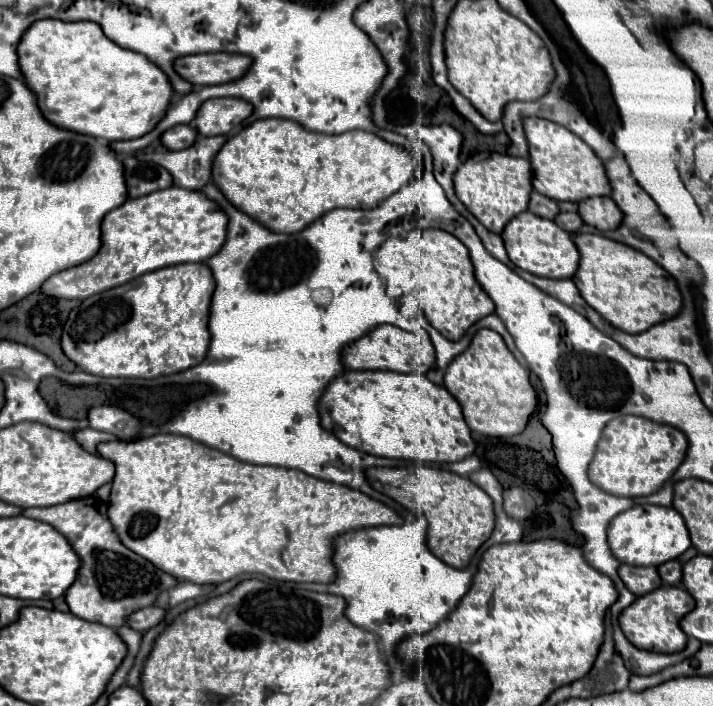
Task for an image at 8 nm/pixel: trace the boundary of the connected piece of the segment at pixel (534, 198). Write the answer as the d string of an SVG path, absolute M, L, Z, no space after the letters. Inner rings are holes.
M532 192L530 194L530 202L528 202L528 210L532 214L538 214L542 218L554 218L558 214L558 206L554 200L538 194L538 192Z

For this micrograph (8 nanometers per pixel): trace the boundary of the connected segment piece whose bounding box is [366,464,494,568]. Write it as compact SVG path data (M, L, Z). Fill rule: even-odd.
M418 464L416 468L368 468L366 480L378 492L390 496L408 510L420 510L428 520L428 546L450 566L466 568L474 552L488 540L494 528L492 500L466 476Z

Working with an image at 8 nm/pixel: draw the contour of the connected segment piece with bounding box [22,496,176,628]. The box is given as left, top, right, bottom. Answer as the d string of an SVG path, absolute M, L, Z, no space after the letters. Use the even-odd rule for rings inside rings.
M88 496L48 508L26 508L22 510L22 514L56 528L72 544L74 552L82 562L76 582L66 590L64 596L70 606L70 612L86 622L98 622L110 628L118 628L124 626L128 614L152 606L152 600L156 600L156 596L166 588L172 588L172 584L176 584L176 578L172 578L166 572L160 572L148 560L124 548L116 532L112 530L106 510L108 510L106 502L102 502L98 496ZM124 574L126 574L126 582L124 582Z

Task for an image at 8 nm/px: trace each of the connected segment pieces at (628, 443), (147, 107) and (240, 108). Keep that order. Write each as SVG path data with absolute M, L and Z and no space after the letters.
M640 416L614 418L602 430L598 450L588 466L588 478L592 484L614 496L648 496L674 474L684 460L686 446L686 436L672 426L656 424Z
M34 22L18 44L18 66L50 124L108 142L132 140L150 132L164 116L172 96L168 78L156 64L108 40L94 22Z
M238 98L206 100L194 118L200 136L224 136L252 114L252 106Z

